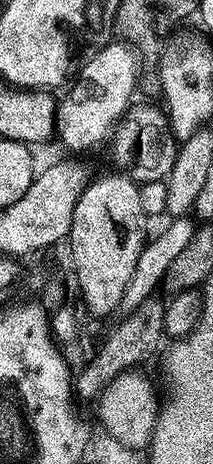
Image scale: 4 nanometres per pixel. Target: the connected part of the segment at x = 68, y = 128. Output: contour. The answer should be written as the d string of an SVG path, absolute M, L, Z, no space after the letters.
M109 41L80 68L70 86L63 92L65 95L61 94L56 104L55 138L60 139L62 146L72 150L69 152L92 151L116 130L134 103L132 94L136 91L136 63L138 64L138 56L127 43Z

